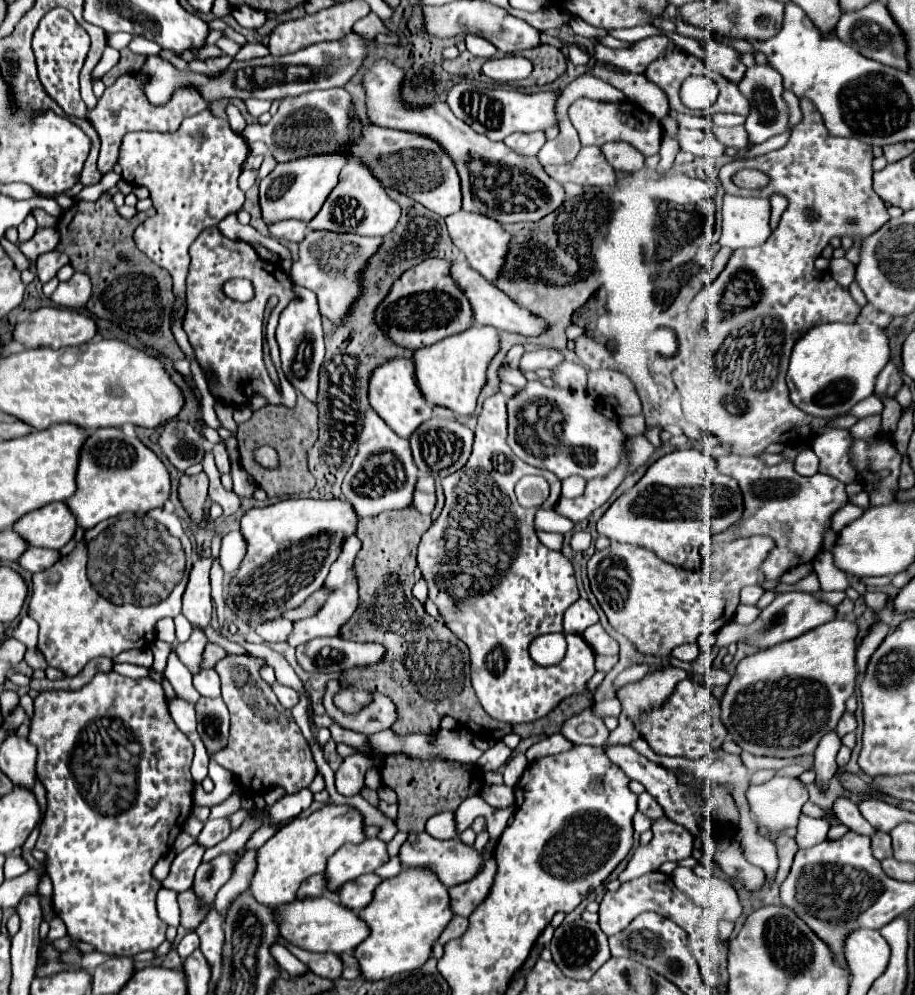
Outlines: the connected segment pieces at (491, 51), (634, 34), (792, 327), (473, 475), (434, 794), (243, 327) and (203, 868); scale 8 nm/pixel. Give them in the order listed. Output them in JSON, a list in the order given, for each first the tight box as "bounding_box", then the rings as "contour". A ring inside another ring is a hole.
[{"bounding_box":[465,36,497,58],"contour":[[[465,36],[465,44],[467,44],[467,50],[469,50],[473,56],[491,58],[491,56],[497,54],[497,50],[493,48],[493,44],[481,40],[481,36]]]},{"bounding_box":[609,26,673,42],"contour":[[[635,26],[635,28],[629,28],[629,30],[611,30],[609,34],[619,38],[619,40],[625,40],[625,42],[639,42],[639,40],[655,36],[655,34],[665,34],[667,38],[671,38],[673,32],[665,32],[665,30],[655,28],[655,26]]]},{"bounding_box":[683,98,889,484],"contour":[[[801,98],[801,112],[803,112],[803,122],[797,124],[797,126],[793,128],[793,134],[791,134],[789,142],[787,142],[781,150],[775,150],[775,152],[769,152],[769,154],[763,154],[763,156],[735,158],[733,162],[725,164],[725,166],[721,168],[721,172],[719,172],[721,184],[723,184],[723,188],[725,188],[727,194],[733,194],[733,196],[747,196],[747,190],[745,190],[745,188],[739,188],[739,186],[733,184],[733,180],[731,180],[733,174],[739,172],[739,170],[743,170],[743,168],[757,168],[757,170],[763,170],[763,172],[769,174],[771,184],[769,184],[767,188],[761,188],[761,190],[751,190],[749,194],[751,194],[751,196],[759,196],[759,198],[769,198],[773,192],[779,192],[781,196],[787,198],[789,206],[785,208],[785,212],[783,212],[783,216],[781,216],[779,228],[769,236],[769,240],[767,240],[763,246],[759,246],[759,248],[741,248],[741,250],[735,250],[735,254],[731,256],[729,264],[727,264],[725,270],[719,274],[719,278],[713,280],[711,284],[707,284],[707,286],[697,294],[697,298],[693,300],[695,304],[703,304],[703,320],[705,320],[705,322],[701,324],[701,330],[699,330],[699,334],[697,334],[697,352],[693,354],[693,360],[701,360],[701,366],[695,366],[695,376],[699,374],[701,380],[695,380],[695,386],[697,386],[697,388],[695,388],[695,390],[689,390],[689,394],[693,394],[703,406],[701,406],[701,408],[683,408],[683,414],[685,414],[685,418],[687,418],[691,424],[695,424],[697,428],[715,434],[723,444],[733,444],[733,452],[735,452],[735,454],[741,454],[741,456],[759,456],[759,454],[761,454],[769,444],[773,444],[773,442],[785,444],[785,446],[795,446],[795,444],[801,442],[803,446],[811,448],[811,450],[817,454],[817,458],[819,458],[819,462],[821,462],[821,464],[819,464],[819,472],[829,474],[829,476],[835,476],[835,478],[841,480],[843,484],[849,484],[849,482],[855,482],[855,478],[857,478],[857,470],[853,470],[855,466],[851,464],[851,456],[849,456],[849,454],[851,454],[851,446],[853,446],[853,436],[849,434],[847,428],[829,426],[831,420],[819,420],[819,418],[813,418],[813,416],[807,416],[805,412],[801,412],[801,410],[789,400],[789,388],[785,386],[785,372],[787,372],[787,366],[789,366],[789,356],[791,356],[793,344],[795,344],[807,330],[811,330],[813,326],[817,326],[817,324],[821,324],[821,322],[847,322],[847,324],[849,324],[849,322],[855,322],[855,318],[857,318],[859,312],[861,312],[859,304],[857,304],[855,300],[851,300],[849,290],[843,288],[843,286],[839,286],[839,284],[833,280],[833,276],[831,276],[829,272],[821,272],[821,270],[813,268],[813,262],[821,256],[821,250],[829,244],[831,238],[835,238],[835,236],[837,236],[837,238],[849,236],[851,240],[865,240],[867,236],[871,236],[873,232],[877,232],[877,230],[889,220],[889,214],[887,214],[887,208],[885,208],[883,200],[873,192],[873,186],[871,186],[871,176],[873,176],[873,168],[871,168],[873,150],[871,150],[871,146],[865,144],[865,142],[861,142],[861,140],[857,140],[857,138],[839,138],[839,136],[831,136],[831,134],[827,132],[827,128],[825,128],[823,116],[819,114],[819,110],[815,108],[815,104],[813,104],[809,98]],[[809,210],[815,212],[817,218],[809,218],[809,216],[807,216]]]},{"bounding_box":[417,392,595,722],"contour":[[[501,392],[489,396],[483,402],[483,410],[477,416],[475,444],[469,464],[455,474],[443,478],[445,506],[433,526],[423,534],[419,542],[417,566],[429,588],[429,598],[435,602],[447,628],[457,634],[469,646],[471,652],[471,682],[479,702],[491,718],[501,722],[533,722],[547,716],[561,700],[571,694],[583,692],[585,682],[595,674],[595,654],[579,634],[567,634],[567,654],[557,666],[537,666],[529,656],[529,644],[541,634],[563,632],[563,614],[579,598],[575,584],[575,572],[571,562],[561,554],[543,546],[535,530],[535,508],[521,508],[513,492],[515,482],[525,474],[539,474],[547,478],[551,496],[545,508],[555,508],[561,496],[561,480],[549,472],[533,468],[521,462],[507,446],[507,412],[505,396]]]},{"bounding_box":[381,754,483,832],"contour":[[[389,754],[383,758],[383,766],[381,766],[381,780],[385,782],[385,786],[393,788],[399,796],[399,818],[397,818],[397,828],[401,832],[423,832],[425,830],[425,822],[445,810],[457,810],[457,806],[469,798],[475,796],[481,786],[483,786],[483,772],[479,766],[475,764],[461,764],[461,762],[447,762],[447,760],[419,760],[419,758],[411,758],[405,754]]]},{"bounding_box":[183,226,283,404],"contour":[[[217,226],[205,228],[197,240],[191,244],[189,248],[189,256],[191,256],[191,264],[189,264],[189,274],[187,274],[187,316],[183,322],[183,328],[189,336],[189,342],[195,350],[195,358],[201,364],[201,368],[211,368],[213,372],[217,372],[219,384],[211,388],[213,396],[225,404],[247,404],[247,400],[255,394],[261,394],[269,400],[269,404],[277,404],[279,400],[279,390],[275,388],[273,380],[269,378],[265,364],[263,364],[263,310],[265,310],[265,302],[269,300],[271,294],[283,294],[281,290],[275,290],[277,284],[283,284],[283,272],[279,268],[279,264],[275,262],[267,262],[261,260],[255,252],[255,248],[247,242],[239,242],[239,240],[229,240],[225,238]],[[227,278],[247,278],[253,282],[255,286],[255,298],[251,302],[235,302],[229,300],[223,294],[223,284],[227,282]],[[229,386],[235,386],[235,390],[231,390]]]},{"bounding_box":[193,852,237,906],"contour":[[[225,852],[225,854],[219,854],[217,858],[213,858],[211,862],[203,862],[197,868],[193,892],[201,900],[203,906],[211,906],[219,888],[231,878],[235,858],[237,858],[237,852]]]}]

